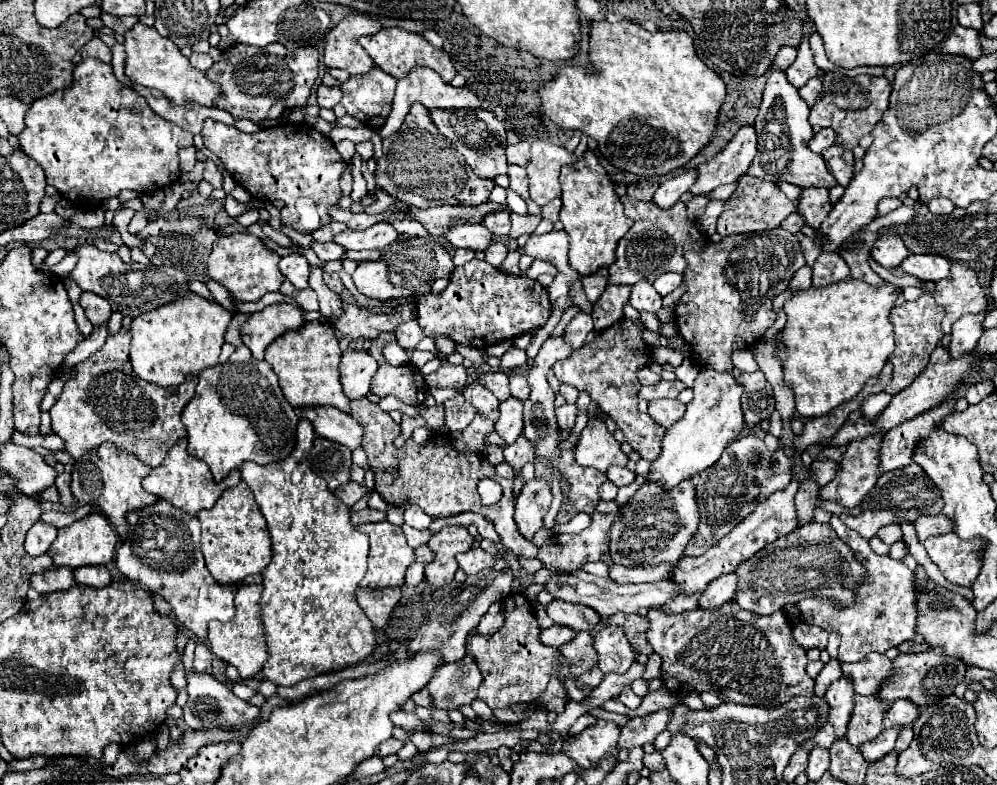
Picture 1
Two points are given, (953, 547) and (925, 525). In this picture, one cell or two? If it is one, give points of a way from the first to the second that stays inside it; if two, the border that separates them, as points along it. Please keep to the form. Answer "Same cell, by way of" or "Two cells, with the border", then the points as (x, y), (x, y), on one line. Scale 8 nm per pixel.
Two cells, with the border (922, 541), (929, 539), (931, 536), (940, 536), (943, 534), (948, 534), (950, 531), (953, 530)

